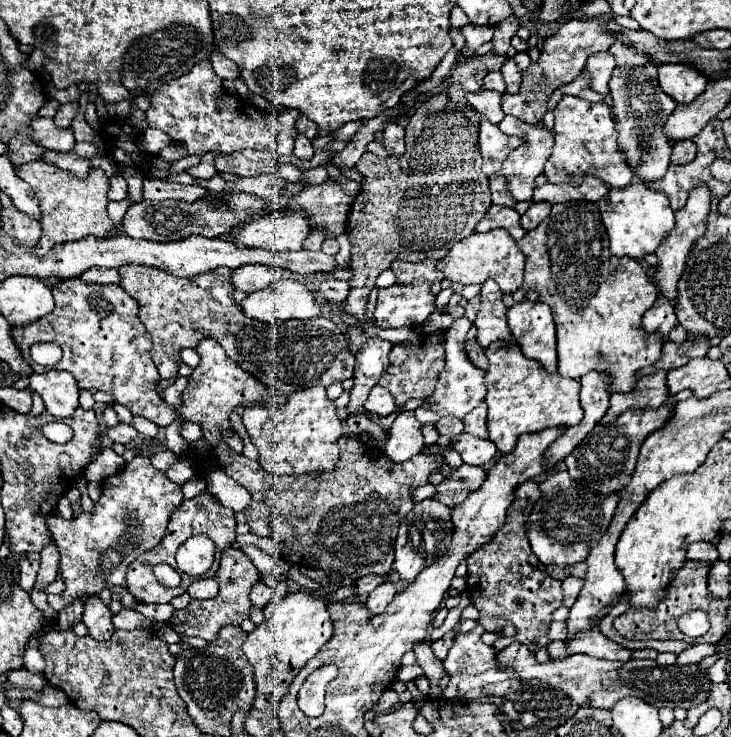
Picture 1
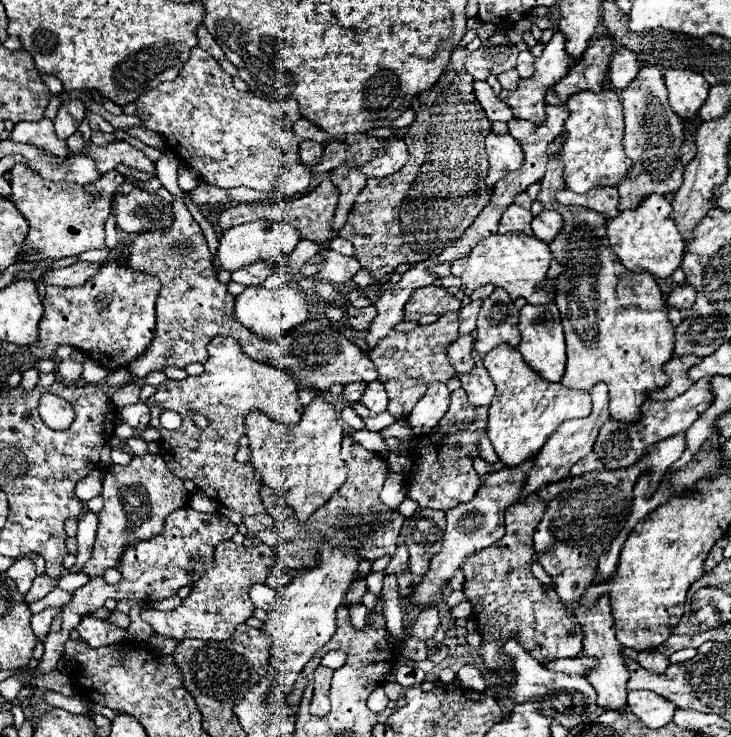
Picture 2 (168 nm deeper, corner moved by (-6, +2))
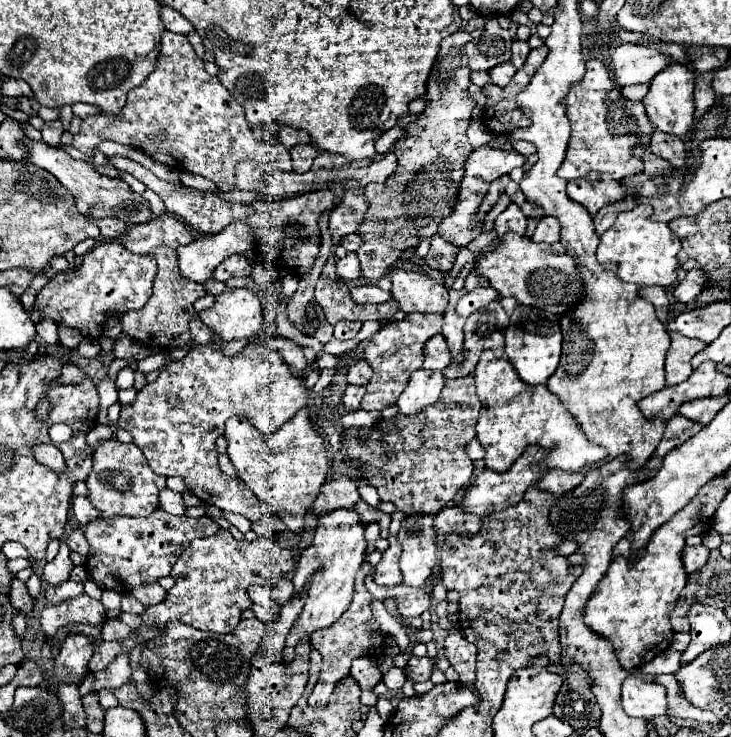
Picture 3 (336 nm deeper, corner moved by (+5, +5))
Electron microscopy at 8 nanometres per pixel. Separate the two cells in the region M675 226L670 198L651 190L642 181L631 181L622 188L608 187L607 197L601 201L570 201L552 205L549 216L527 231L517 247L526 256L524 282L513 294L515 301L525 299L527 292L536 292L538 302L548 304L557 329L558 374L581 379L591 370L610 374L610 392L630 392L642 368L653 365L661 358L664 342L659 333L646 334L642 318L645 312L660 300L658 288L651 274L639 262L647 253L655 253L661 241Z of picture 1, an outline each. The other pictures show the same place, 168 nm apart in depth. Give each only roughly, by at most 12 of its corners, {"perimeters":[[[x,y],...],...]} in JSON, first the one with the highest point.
{"perimeters":[[[642,181],[596,204],[610,251],[639,261],[675,226],[670,198]],[[596,202],[552,205],[516,241],[558,374],[630,392],[661,358],[641,262],[611,253]]]}

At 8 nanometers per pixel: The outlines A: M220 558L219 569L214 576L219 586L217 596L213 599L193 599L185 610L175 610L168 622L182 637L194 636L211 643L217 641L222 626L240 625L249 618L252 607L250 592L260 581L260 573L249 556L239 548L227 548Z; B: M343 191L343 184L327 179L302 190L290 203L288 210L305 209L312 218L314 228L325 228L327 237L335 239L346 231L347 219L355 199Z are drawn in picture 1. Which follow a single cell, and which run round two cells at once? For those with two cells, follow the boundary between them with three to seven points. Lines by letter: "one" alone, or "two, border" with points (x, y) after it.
A: one
B: one

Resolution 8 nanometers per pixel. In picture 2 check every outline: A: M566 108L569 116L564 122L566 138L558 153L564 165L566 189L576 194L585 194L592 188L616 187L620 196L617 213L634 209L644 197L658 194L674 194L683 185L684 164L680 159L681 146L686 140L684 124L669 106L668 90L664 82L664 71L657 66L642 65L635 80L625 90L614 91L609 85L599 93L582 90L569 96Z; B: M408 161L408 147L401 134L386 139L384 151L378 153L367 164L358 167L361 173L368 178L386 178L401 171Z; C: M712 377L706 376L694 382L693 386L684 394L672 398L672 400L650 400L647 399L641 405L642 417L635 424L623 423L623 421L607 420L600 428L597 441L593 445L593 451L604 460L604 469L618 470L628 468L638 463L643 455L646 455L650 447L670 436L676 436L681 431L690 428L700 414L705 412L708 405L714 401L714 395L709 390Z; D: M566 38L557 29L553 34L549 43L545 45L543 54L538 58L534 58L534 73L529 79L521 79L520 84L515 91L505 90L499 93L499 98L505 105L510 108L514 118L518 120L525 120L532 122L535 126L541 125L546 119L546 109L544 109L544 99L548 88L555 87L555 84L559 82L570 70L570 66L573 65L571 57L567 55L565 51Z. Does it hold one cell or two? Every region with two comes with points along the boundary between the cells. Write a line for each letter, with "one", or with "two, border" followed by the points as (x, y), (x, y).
A: two, border (619, 92), (623, 113), (622, 146), (625, 155), (632, 162), (632, 168), (615, 186)
B: one
C: one
D: one

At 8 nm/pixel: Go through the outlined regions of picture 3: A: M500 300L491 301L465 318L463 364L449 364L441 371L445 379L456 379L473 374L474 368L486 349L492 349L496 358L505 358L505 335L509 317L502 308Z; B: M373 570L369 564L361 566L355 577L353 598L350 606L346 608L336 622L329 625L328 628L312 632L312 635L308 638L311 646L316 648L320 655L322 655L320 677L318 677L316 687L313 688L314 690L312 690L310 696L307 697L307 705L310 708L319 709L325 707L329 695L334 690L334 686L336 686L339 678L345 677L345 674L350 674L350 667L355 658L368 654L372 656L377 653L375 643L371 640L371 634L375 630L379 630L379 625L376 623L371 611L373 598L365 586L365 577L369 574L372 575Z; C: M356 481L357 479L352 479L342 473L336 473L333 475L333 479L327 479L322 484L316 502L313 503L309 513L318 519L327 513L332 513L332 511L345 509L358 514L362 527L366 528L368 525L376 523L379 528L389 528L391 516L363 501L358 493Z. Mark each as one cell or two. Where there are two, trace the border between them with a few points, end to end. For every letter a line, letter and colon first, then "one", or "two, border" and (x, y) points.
A: one
B: one
C: one

